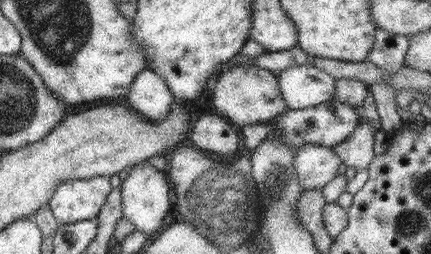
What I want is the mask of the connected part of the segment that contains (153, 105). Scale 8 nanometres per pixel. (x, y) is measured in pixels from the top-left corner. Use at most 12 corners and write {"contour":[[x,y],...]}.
{"contour":[[151,69],[135,77],[131,110],[163,120],[173,104],[169,85]]}

